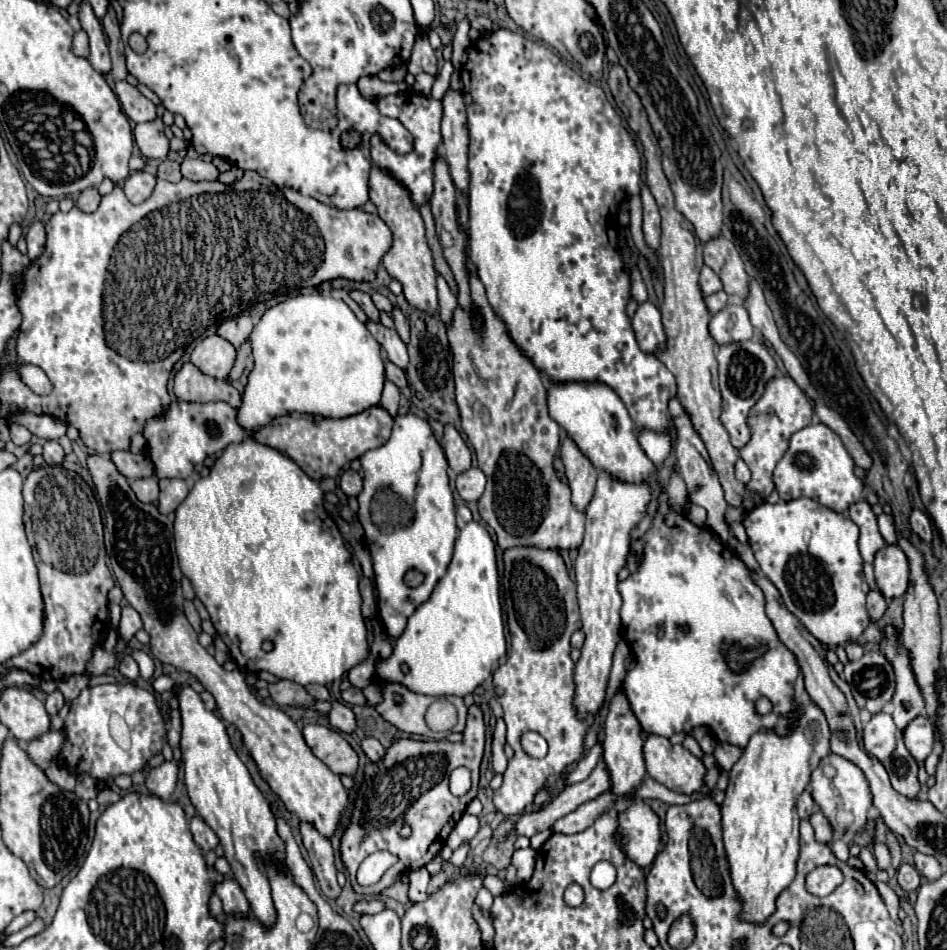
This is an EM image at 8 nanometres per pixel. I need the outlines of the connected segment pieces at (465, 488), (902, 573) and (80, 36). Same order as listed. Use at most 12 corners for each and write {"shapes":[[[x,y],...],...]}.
{"shapes":[[[476,466],[458,474],[456,490],[466,502],[478,500],[486,476]],[[886,546],[874,560],[884,598],[908,590],[908,560],[898,546]],[[84,30],[74,34],[72,52],[88,56],[88,36]]]}

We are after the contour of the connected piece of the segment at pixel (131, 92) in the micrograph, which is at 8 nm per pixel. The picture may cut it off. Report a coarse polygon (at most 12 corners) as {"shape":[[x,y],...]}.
{"shape":[[126,80],[114,84],[132,122],[156,118],[156,106]]}

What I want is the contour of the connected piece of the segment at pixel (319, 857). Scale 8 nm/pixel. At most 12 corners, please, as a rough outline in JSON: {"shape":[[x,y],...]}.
{"shape":[[310,824],[300,826],[322,892],[338,898],[334,850]]}

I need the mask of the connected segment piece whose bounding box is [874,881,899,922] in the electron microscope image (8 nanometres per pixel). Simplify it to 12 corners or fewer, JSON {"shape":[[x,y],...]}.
{"shape":[[887,883],[874,884],[888,905],[890,918],[898,922],[899,900]]}

